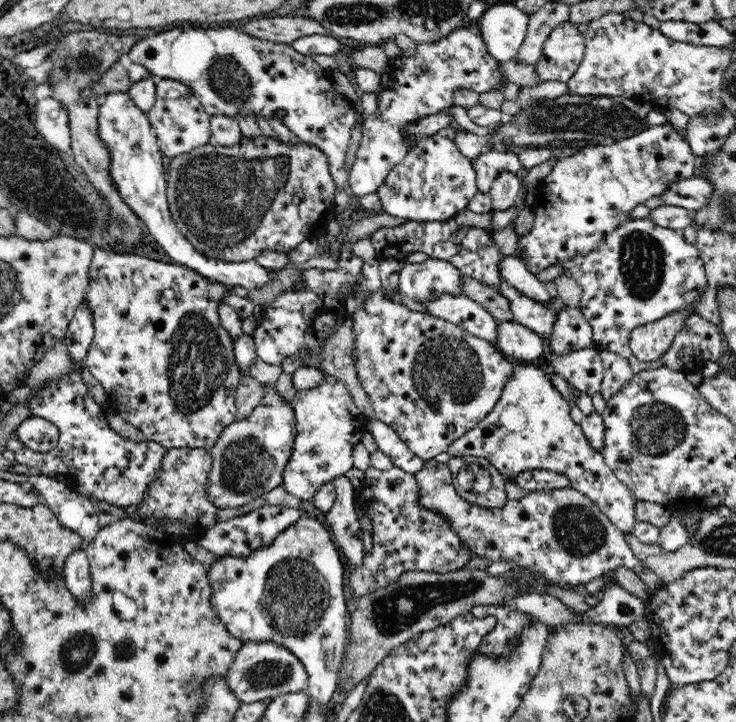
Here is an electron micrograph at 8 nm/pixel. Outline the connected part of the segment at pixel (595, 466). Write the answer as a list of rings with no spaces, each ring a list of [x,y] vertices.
[[[517,363],[515,366],[515,378],[506,385],[502,397],[499,399],[494,411],[491,411],[486,418],[482,419],[472,430],[463,434],[458,440],[455,440],[448,453],[450,456],[463,457],[473,456],[489,460],[494,469],[504,478],[514,480],[520,474],[528,470],[552,470],[559,474],[564,474],[570,478],[572,488],[582,491],[588,497],[594,499],[598,503],[598,508],[618,526],[626,534],[632,533],[636,522],[636,497],[632,491],[628,489],[609,468],[602,456],[589,445],[586,440],[581,425],[578,425],[571,418],[571,408],[562,399],[562,395],[552,387],[550,376],[547,376],[540,368],[531,364]]]

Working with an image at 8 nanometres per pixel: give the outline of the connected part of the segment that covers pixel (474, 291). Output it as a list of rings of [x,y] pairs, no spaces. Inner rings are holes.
[[[469,276],[462,278],[464,294],[483,306],[494,318],[500,322],[514,322],[511,306],[495,288],[486,286]]]

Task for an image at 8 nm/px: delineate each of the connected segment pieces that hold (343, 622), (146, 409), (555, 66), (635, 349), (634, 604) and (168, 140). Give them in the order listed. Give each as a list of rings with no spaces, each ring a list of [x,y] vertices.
[[[298,517],[292,524],[289,524],[285,529],[278,531],[270,543],[260,545],[256,550],[250,551],[250,554],[232,556],[228,554],[215,556],[214,561],[206,569],[207,578],[212,589],[211,605],[214,613],[218,615],[218,619],[225,626],[225,629],[234,637],[237,638],[243,645],[248,642],[273,642],[287,648],[298,660],[302,666],[307,670],[308,682],[306,689],[310,695],[311,700],[320,701],[322,705],[332,703],[336,698],[338,687],[336,680],[339,677],[339,669],[342,665],[342,656],[344,656],[344,648],[348,642],[348,630],[350,623],[351,603],[349,602],[349,595],[347,587],[344,585],[344,578],[346,578],[346,571],[344,571],[345,559],[336,546],[332,538],[330,530],[328,530],[322,517]]]
[[[93,247],[93,255],[89,266],[89,289],[84,297],[87,310],[91,312],[94,338],[87,353],[87,369],[94,379],[98,380],[107,392],[109,406],[112,411],[119,414],[122,419],[132,426],[138,427],[144,433],[144,437],[156,441],[167,449],[179,449],[184,447],[211,449],[216,446],[222,430],[226,426],[236,422],[236,392],[238,385],[244,378],[244,373],[237,364],[235,356],[235,340],[231,338],[218,313],[218,304],[208,298],[208,286],[211,280],[197,273],[191,268],[181,264],[171,264],[163,261],[156,261],[148,257],[122,252],[106,252],[102,247]]]
[[[568,20],[553,26],[545,40],[543,56],[535,64],[538,82],[565,83],[577,71],[585,53],[585,35],[578,28]]]
[[[674,312],[670,316],[633,328],[629,348],[634,357],[641,362],[658,363],[684,326],[685,317],[686,312]]]
[[[614,582],[604,590],[603,598],[587,611],[578,613],[576,623],[628,626],[644,617],[647,603]]]
[[[157,79],[155,89],[154,106],[146,112],[146,115],[156,133],[160,151],[166,161],[208,145],[211,135],[210,115],[204,111],[194,91],[189,86],[170,79]]]

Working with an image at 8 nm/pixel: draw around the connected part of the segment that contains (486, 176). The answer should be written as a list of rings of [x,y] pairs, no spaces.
[[[486,150],[472,159],[472,165],[476,169],[477,187],[482,194],[489,194],[498,174],[502,172],[515,174],[523,168],[515,154],[503,150]]]

